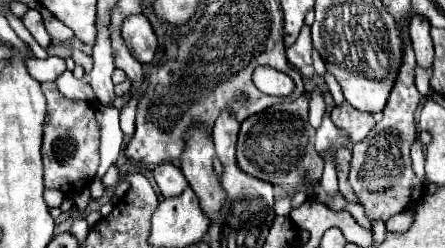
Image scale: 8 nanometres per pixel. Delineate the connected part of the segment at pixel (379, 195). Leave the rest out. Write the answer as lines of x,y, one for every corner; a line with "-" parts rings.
406,46
406,58
402,62
398,82
390,94
390,102
386,104
382,122
376,124
374,130
370,130
370,134
362,142
352,146
348,180
354,194
358,196
358,202
364,206
366,218
370,222
376,222
376,220
388,222
388,218
392,218
394,214
402,212
406,206
416,202
414,192
420,186
420,182
412,172
410,146
416,136
414,112
422,96
414,84
414,70
416,70
416,58
412,52
412,46

